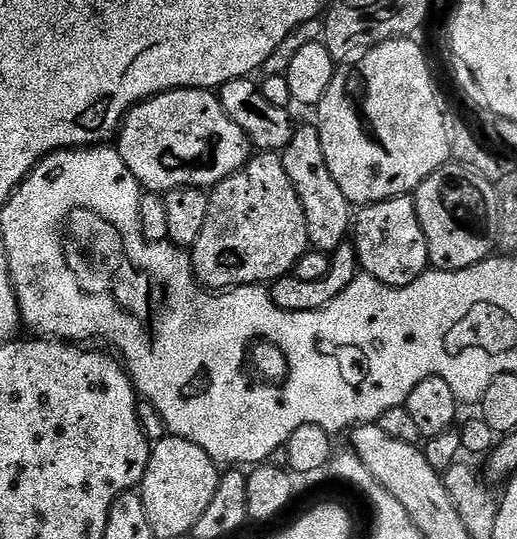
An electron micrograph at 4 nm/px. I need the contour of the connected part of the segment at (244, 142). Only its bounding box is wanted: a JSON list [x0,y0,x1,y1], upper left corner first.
[118,89,254,195]

